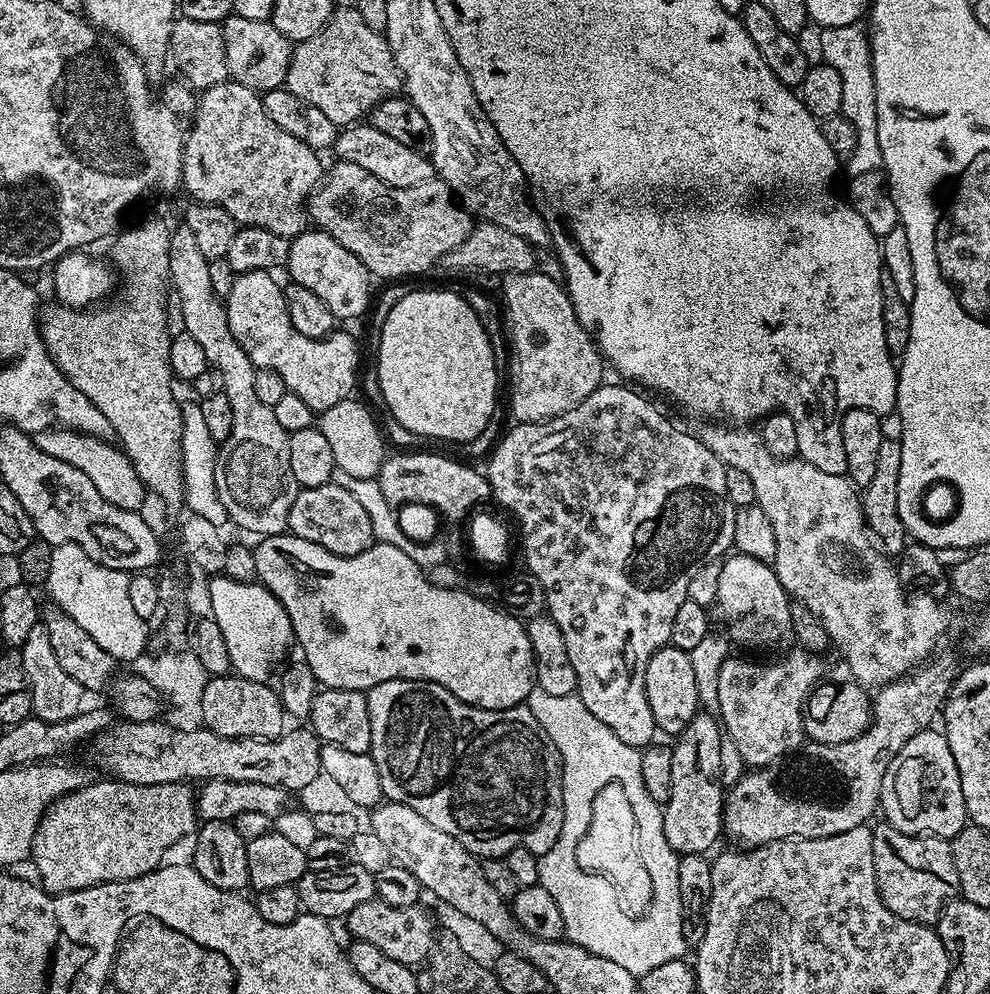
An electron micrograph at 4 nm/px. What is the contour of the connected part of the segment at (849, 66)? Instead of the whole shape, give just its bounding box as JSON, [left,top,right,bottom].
[820,23,884,177]

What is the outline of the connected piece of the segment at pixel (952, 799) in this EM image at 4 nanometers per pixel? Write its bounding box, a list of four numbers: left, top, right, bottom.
[879,730,969,836]

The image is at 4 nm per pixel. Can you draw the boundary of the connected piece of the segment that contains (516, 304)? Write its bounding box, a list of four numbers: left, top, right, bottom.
[499,270,606,424]

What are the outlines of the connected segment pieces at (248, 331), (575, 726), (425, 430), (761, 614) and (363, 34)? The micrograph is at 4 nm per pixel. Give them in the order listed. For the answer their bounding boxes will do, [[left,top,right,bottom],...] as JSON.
[[226,272,360,414],[526,687,690,978],[376,291,498,440],[715,554,792,648],[284,6,402,126]]

